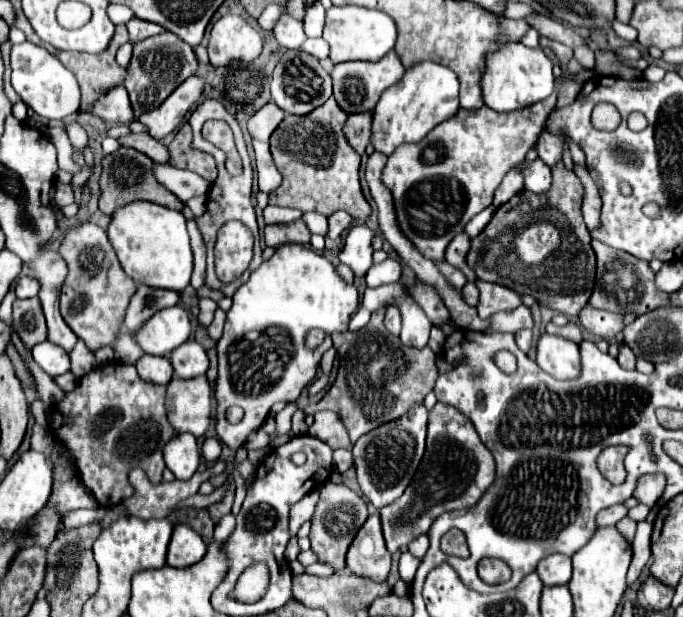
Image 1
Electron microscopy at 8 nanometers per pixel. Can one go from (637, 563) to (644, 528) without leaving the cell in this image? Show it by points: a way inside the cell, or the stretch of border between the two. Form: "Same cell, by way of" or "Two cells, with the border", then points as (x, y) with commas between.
Same cell, by way of (640, 546)

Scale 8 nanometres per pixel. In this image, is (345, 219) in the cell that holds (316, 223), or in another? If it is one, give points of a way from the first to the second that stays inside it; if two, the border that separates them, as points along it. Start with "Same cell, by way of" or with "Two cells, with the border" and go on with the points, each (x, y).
Two cells, with the border (326, 236), (328, 234), (329, 229), (329, 223), (327, 218)

